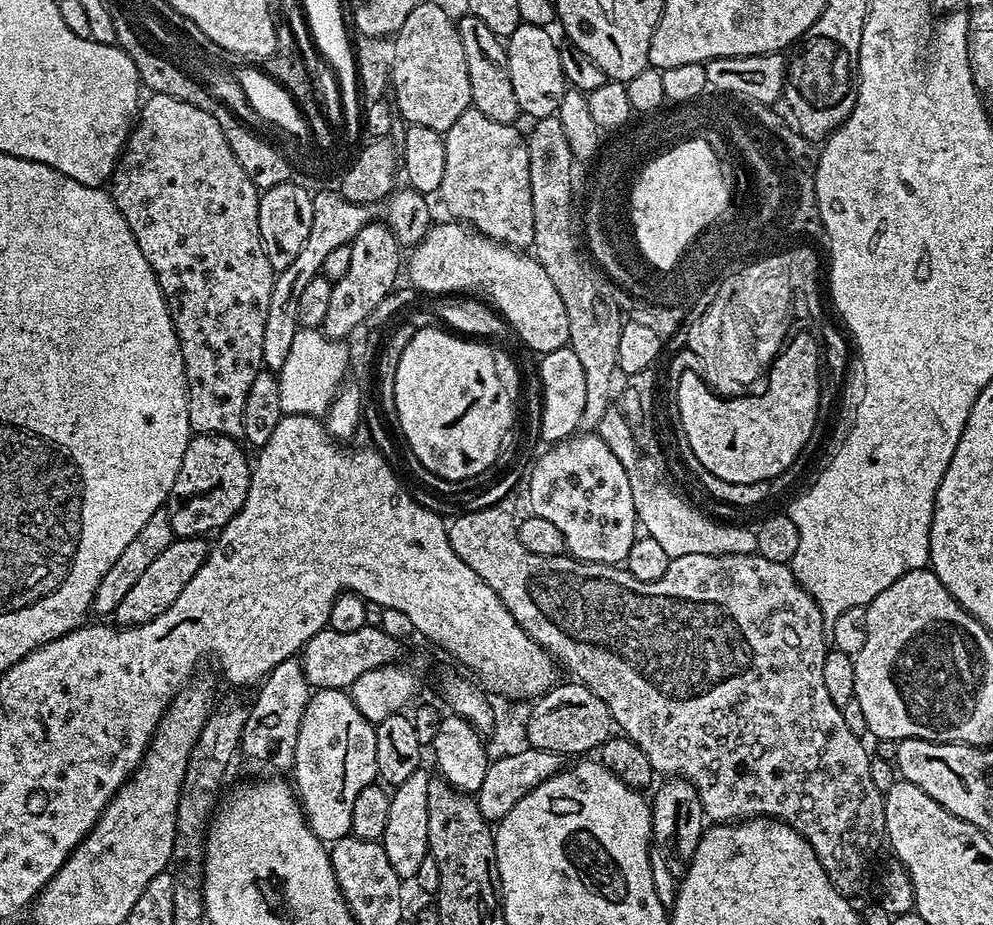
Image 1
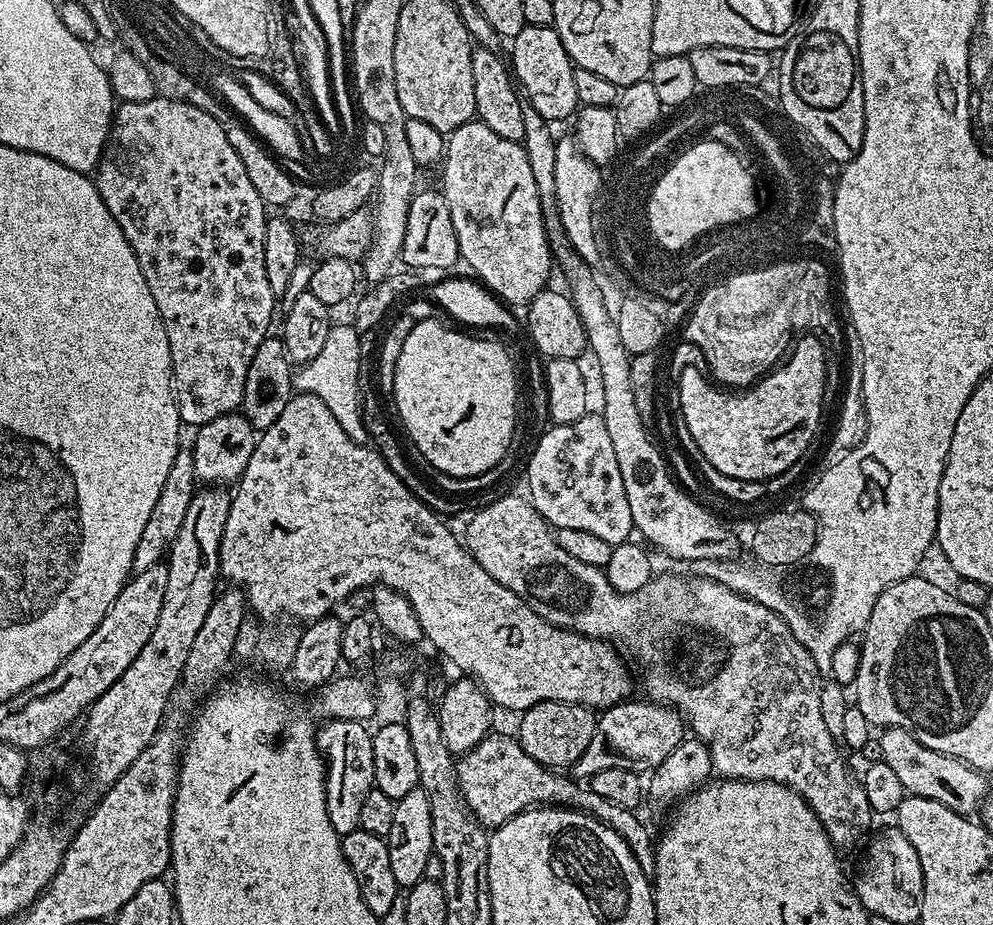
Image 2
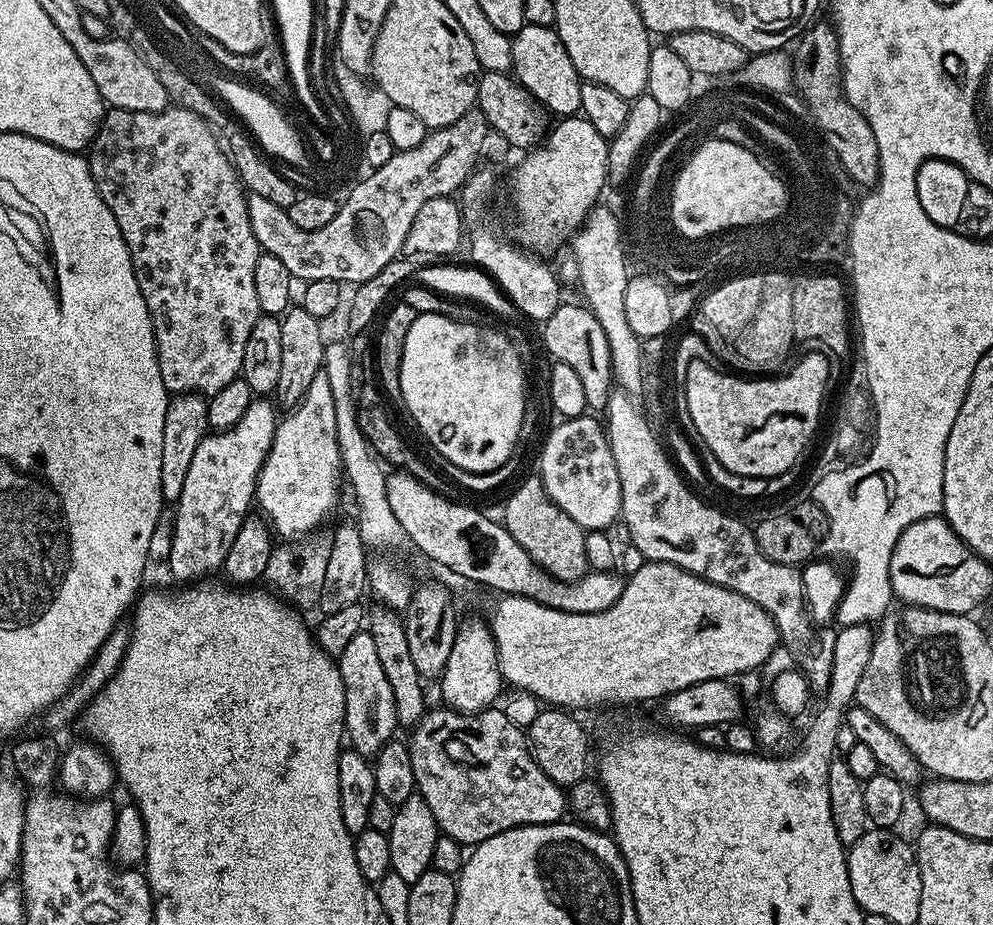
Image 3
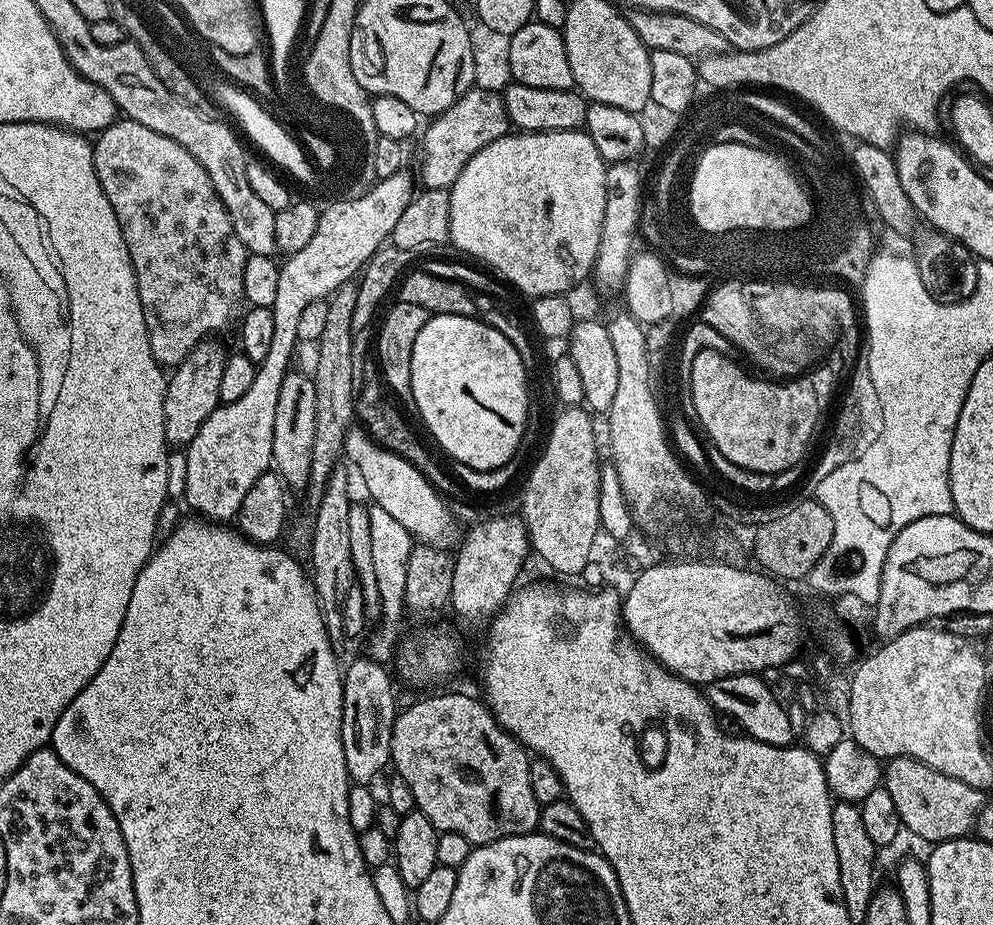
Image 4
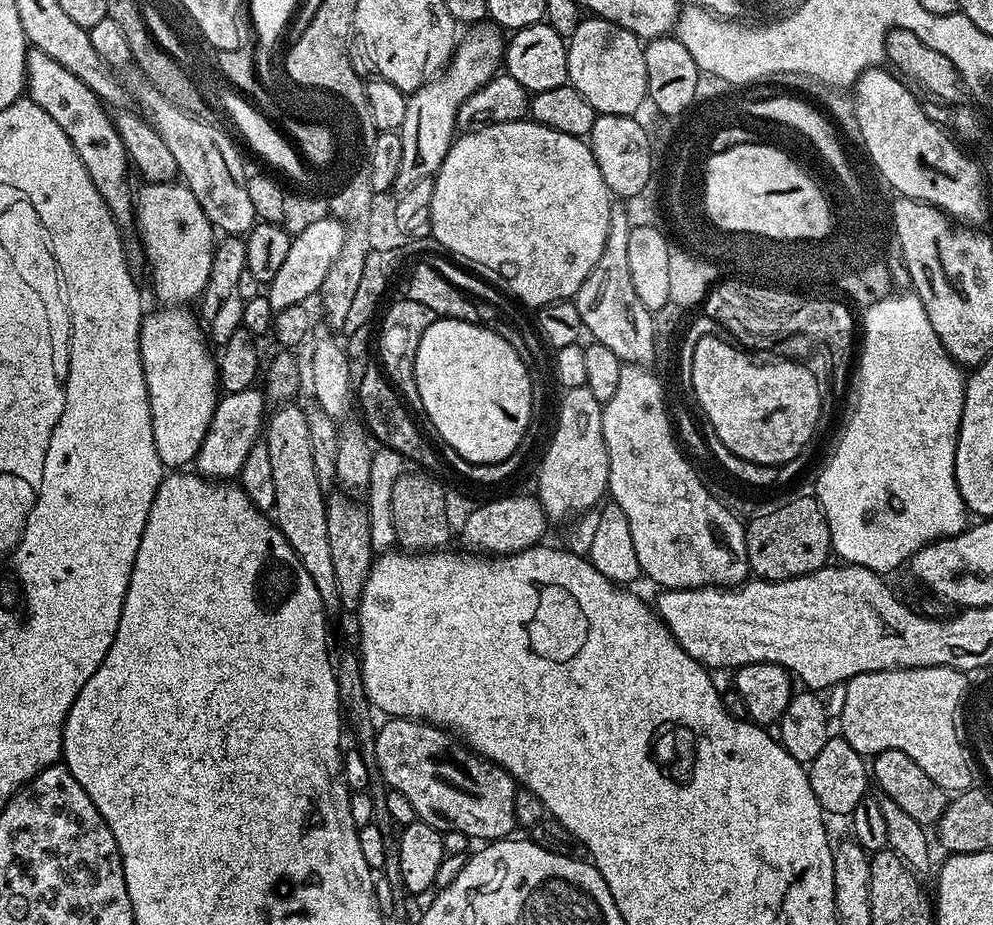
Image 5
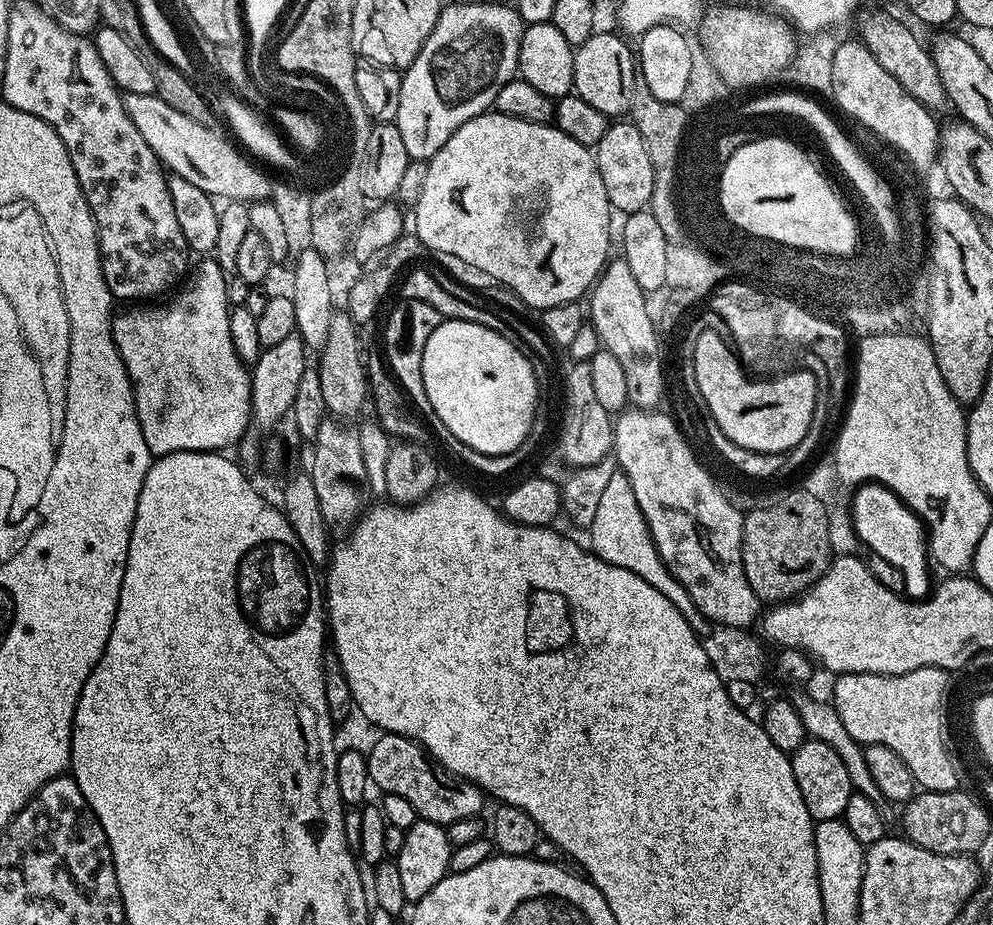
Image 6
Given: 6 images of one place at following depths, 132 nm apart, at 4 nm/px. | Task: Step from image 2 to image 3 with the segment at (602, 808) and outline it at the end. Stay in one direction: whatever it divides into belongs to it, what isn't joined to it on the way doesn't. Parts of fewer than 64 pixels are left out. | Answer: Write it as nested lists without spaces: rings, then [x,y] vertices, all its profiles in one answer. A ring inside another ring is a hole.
[[[439,706],[433,710],[425,711],[421,720],[416,727],[411,729],[410,736],[412,740],[407,741],[410,750],[410,762],[414,762],[414,778],[416,779],[416,792],[422,798],[426,798],[426,806],[430,806],[430,814],[434,814],[436,827],[440,829],[443,835],[457,841],[463,846],[475,846],[481,844],[486,838],[494,838],[494,834],[502,834],[511,828],[521,828],[527,824],[554,824],[563,821],[566,816],[566,792],[565,789],[559,788],[538,766],[538,762],[532,756],[532,750],[528,743],[528,737],[523,727],[519,728],[510,717],[504,712],[499,712],[499,707],[493,706],[486,709],[485,712],[456,712],[450,707]]]

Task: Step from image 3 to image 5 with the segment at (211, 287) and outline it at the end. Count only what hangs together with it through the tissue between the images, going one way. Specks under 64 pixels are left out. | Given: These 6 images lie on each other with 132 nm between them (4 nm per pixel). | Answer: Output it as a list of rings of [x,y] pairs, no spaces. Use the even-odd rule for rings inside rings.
[[[144,182],[134,192],[134,228],[140,231],[144,260],[152,275],[152,292],[157,305],[188,306],[199,301],[216,254],[217,229],[206,218],[198,198],[183,182]]]

